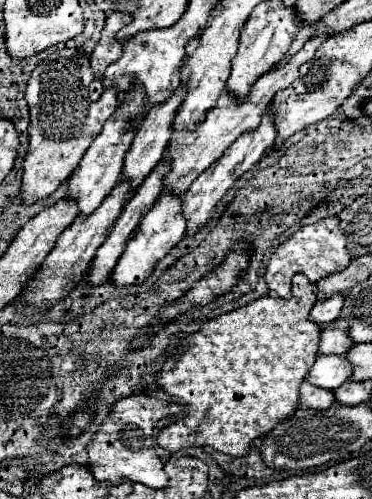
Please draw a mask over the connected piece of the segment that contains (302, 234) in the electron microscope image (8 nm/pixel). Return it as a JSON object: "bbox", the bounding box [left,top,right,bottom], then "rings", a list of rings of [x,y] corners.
{"bbox":[264,216,352,298],"rings":[[[334,216],[334,218],[324,218],[312,226],[300,228],[292,238],[288,238],[284,244],[280,244],[268,262],[268,270],[266,270],[264,278],[266,278],[266,284],[268,284],[272,296],[290,298],[294,274],[302,272],[308,276],[308,280],[312,284],[316,284],[324,276],[342,272],[350,262],[352,262],[352,256],[346,248],[346,234],[340,230],[340,220]]]}

